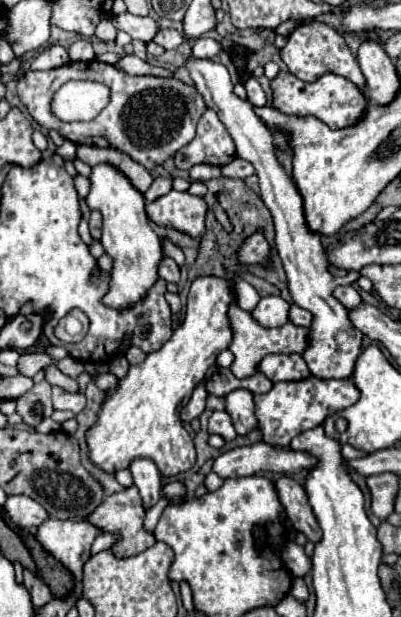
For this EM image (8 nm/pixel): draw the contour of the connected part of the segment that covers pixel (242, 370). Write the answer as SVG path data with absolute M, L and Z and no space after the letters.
M236 304L230 306L228 316L230 316L230 322L232 322L232 330L234 330L234 340L232 340L232 346L230 346L230 352L234 354L234 362L232 362L230 370L236 378L248 378L248 376L256 374L258 364L268 354L292 354L292 352L304 354L304 350L308 348L308 336L310 336L308 328L296 326L292 322L288 322L284 326L278 326L278 328L264 328L254 320L254 316L250 312L242 310Z

